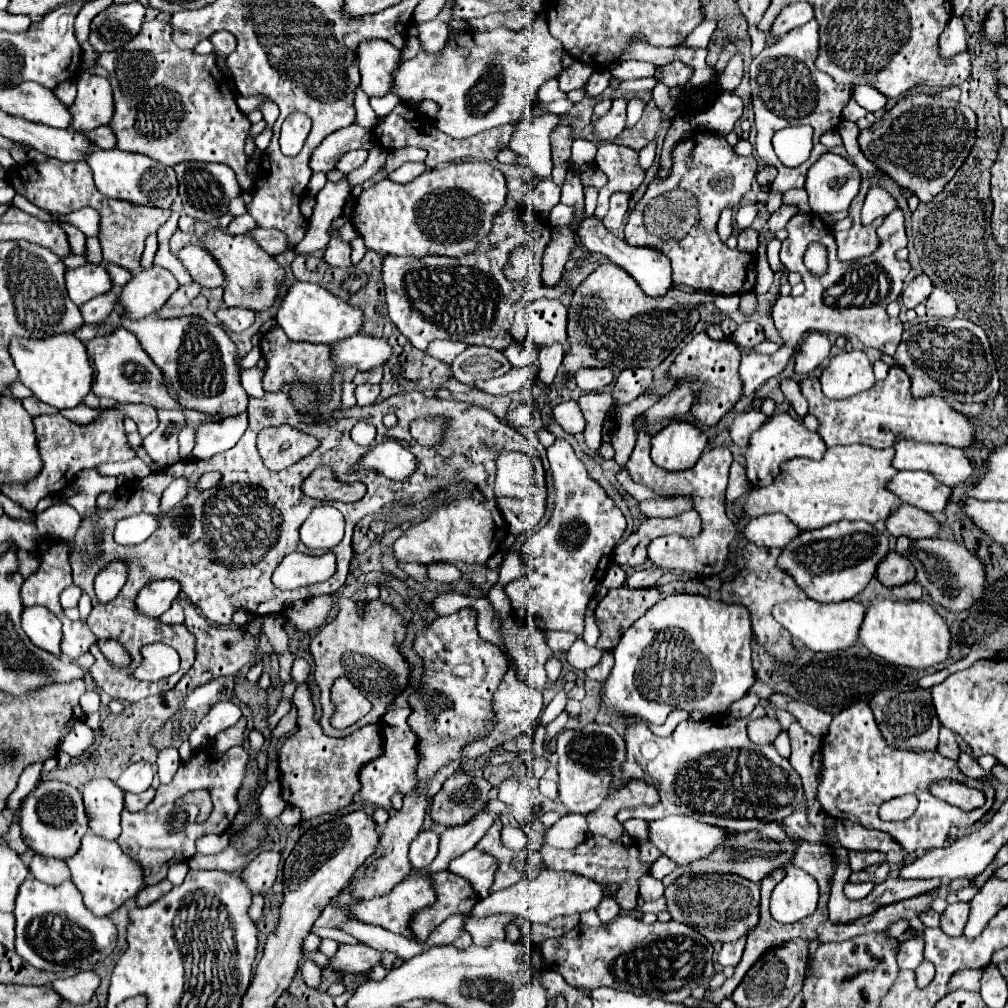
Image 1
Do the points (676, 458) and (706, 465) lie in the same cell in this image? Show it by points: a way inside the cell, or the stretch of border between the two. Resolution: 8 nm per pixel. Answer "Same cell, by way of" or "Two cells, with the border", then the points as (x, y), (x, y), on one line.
Two cells, with the border (652, 437), (650, 441), (651, 460), (657, 466), (667, 469), (669, 472), (680, 472), (693, 468), (709, 444)

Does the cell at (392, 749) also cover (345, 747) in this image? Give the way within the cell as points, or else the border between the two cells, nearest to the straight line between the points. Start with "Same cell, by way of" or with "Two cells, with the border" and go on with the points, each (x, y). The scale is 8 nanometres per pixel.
Two cells, with the border (359, 793), (360, 769), (363, 769), (365, 764), (369, 764), (369, 762), (379, 758), (383, 753), (383, 737), (379, 723)

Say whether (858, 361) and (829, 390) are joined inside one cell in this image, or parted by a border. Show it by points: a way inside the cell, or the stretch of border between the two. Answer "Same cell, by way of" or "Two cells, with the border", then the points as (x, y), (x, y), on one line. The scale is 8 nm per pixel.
Same cell, by way of (843, 374)

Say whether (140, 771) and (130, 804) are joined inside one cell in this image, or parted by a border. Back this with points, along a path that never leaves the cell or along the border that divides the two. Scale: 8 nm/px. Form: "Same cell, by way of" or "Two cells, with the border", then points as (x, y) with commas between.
Two cells, with the border (124, 792), (140, 794), (151, 787)

